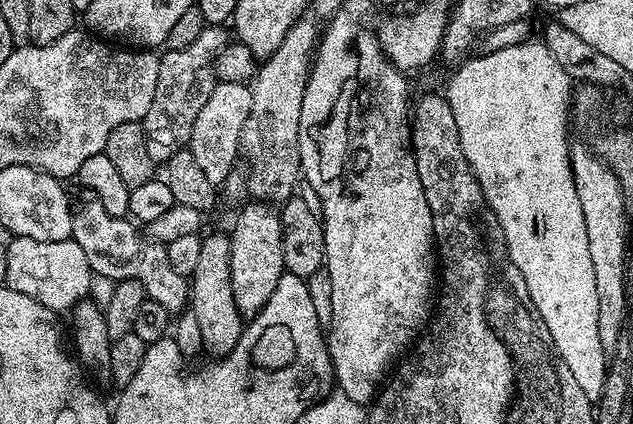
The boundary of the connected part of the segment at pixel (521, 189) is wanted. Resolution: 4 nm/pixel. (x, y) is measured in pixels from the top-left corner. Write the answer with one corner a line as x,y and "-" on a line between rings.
524,42
517,46
499,48
495,52
487,52
479,56
476,60
460,63
452,74
451,81
447,84
445,97
452,107
453,116
457,122
457,134
460,135
460,144
464,150
464,156
468,160
473,175
480,184
480,190
486,200
487,207
494,223
501,226
503,237
507,243
507,255
511,257
511,263
517,270
521,270
521,278
525,278
525,286
529,286
529,298
537,310
537,314
551,316
551,320
559,320
559,324
551,324
551,328
559,328
559,332
549,331
549,338
553,338
555,353
563,353
563,336
571,340
571,336
583,336
583,328
587,324
597,324
597,290
593,279
593,262
589,259
589,238
585,238
585,214
581,212
581,198
577,198
577,186
573,182
573,170
571,169
571,149
572,145
567,144
567,124
569,128
569,104
567,99
571,96
572,81
561,70
557,58
549,54
549,50
541,43

